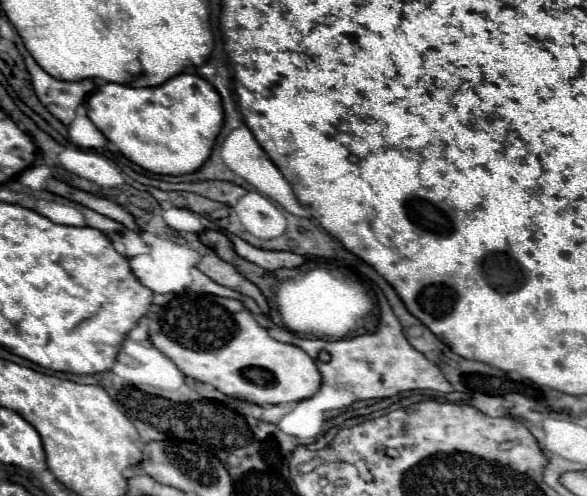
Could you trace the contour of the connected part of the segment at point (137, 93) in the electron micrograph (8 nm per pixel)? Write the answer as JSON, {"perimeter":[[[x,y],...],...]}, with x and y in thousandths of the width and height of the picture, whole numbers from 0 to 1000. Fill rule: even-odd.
{"perimeter":[[[312,147],[271,175],[247,179],[179,167],[152,192],[148,236],[230,333],[267,353],[315,353],[356,321],[380,252],[380,212],[359,167]]]}

